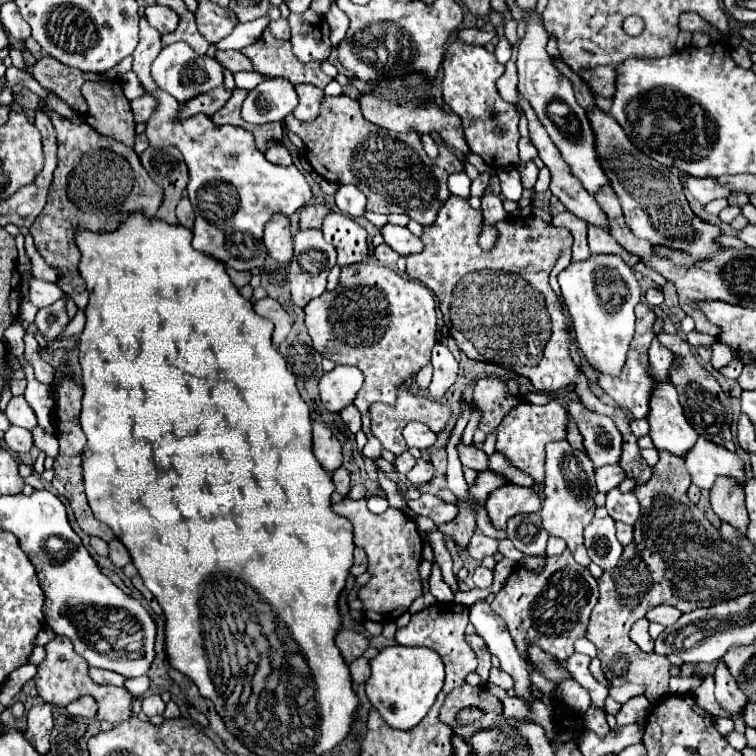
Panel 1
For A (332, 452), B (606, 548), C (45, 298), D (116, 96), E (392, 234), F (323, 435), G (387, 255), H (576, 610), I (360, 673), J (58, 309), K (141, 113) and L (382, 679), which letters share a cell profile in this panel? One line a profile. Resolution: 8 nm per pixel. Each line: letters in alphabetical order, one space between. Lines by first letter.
A F
B
C
D
E
G
H
I
J
K
L

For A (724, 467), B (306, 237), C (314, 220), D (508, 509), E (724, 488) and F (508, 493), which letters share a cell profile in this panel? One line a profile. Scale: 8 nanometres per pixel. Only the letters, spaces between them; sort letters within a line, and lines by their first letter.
A
B
C
D F
E

